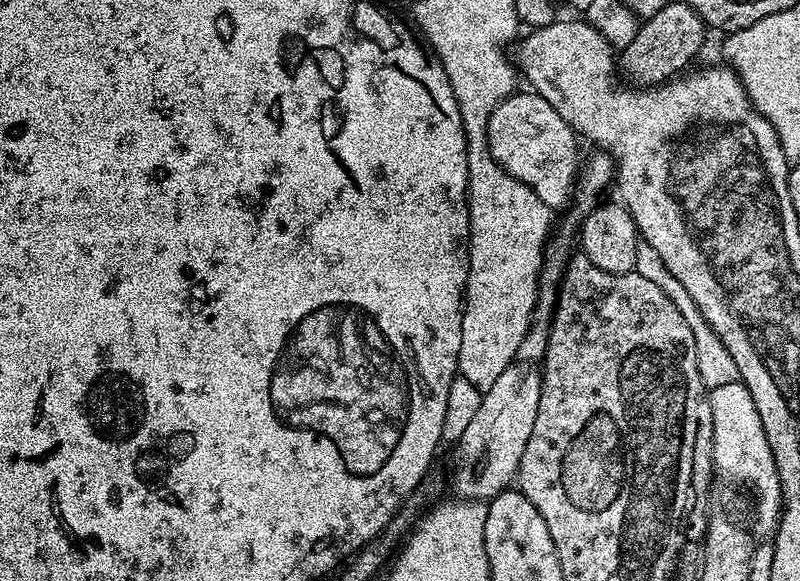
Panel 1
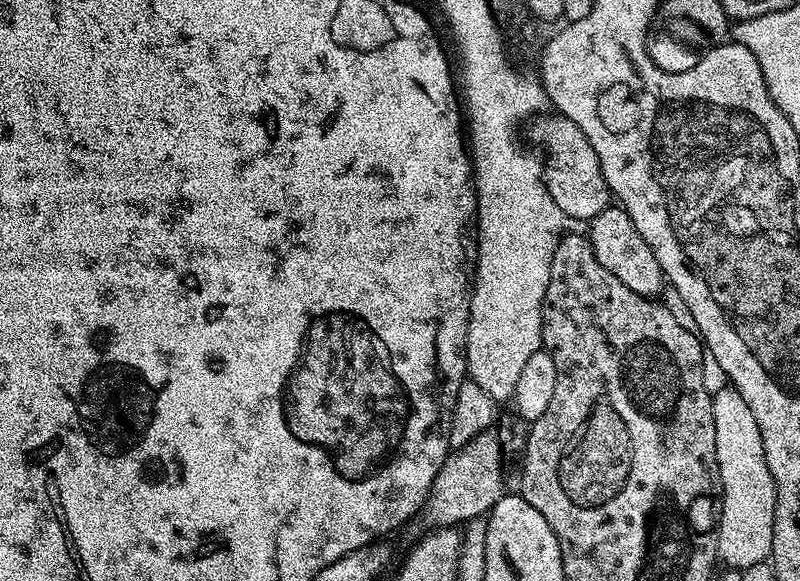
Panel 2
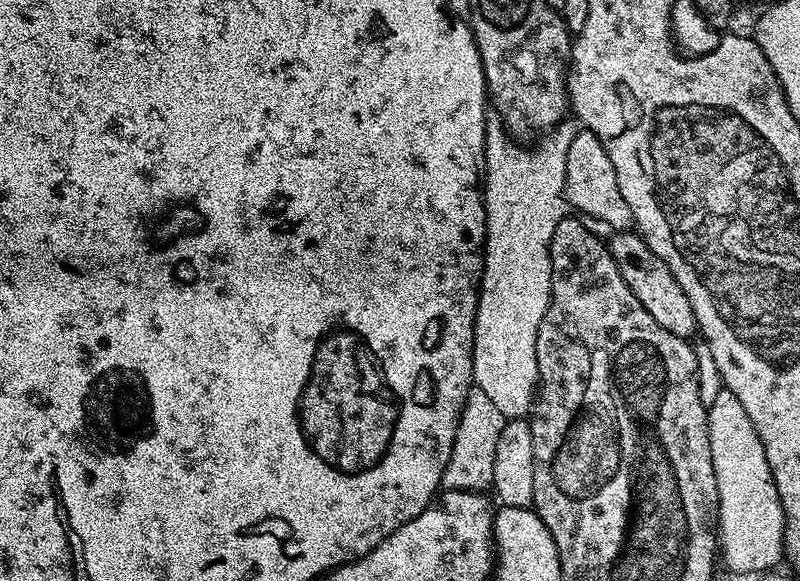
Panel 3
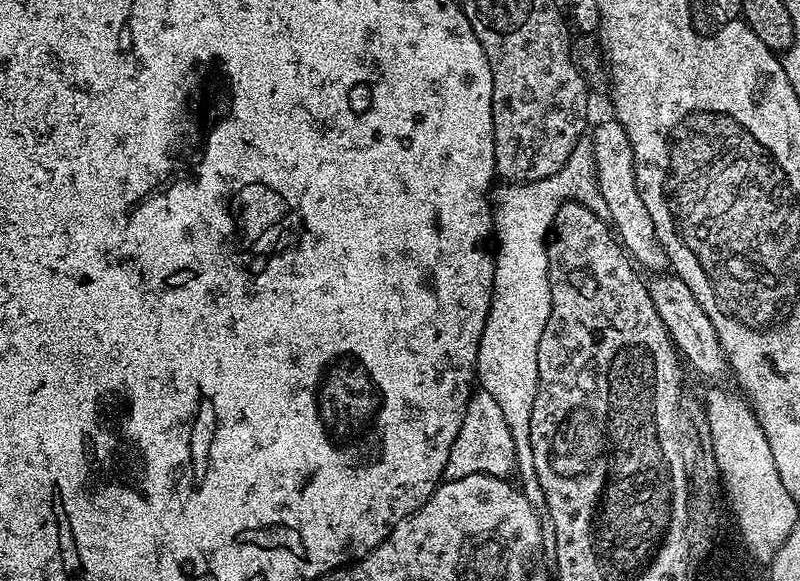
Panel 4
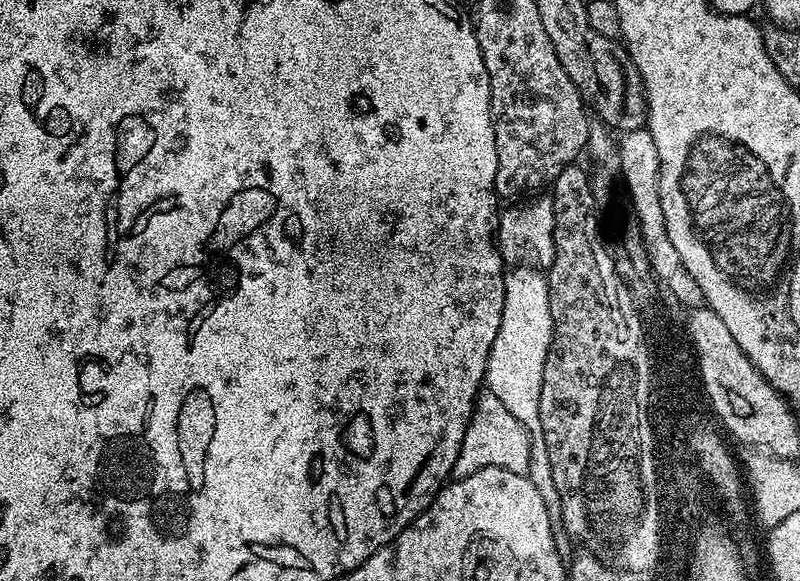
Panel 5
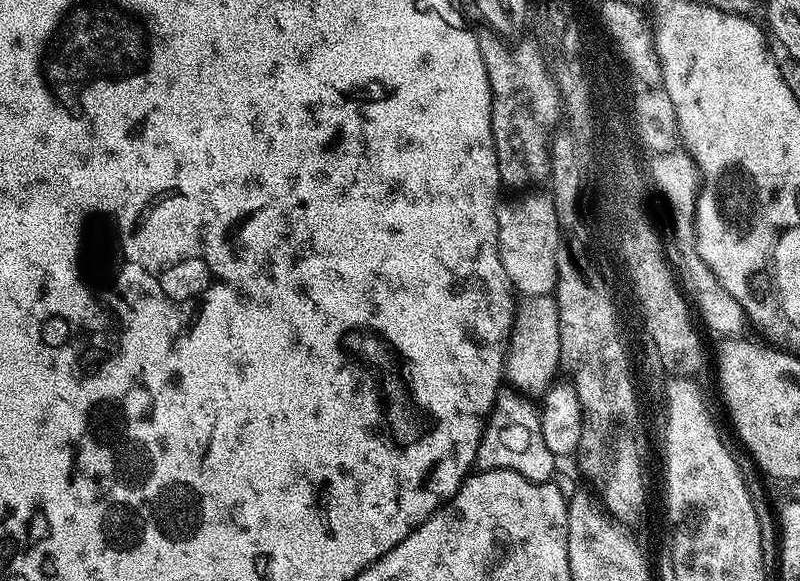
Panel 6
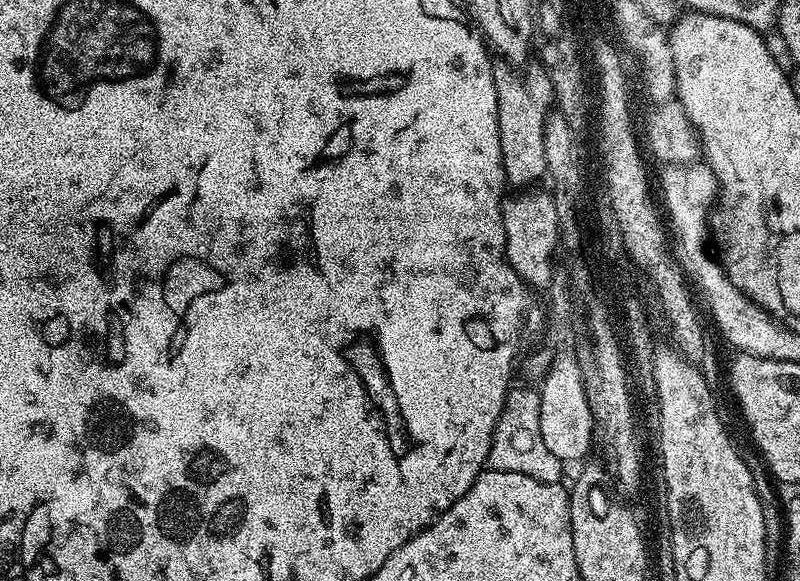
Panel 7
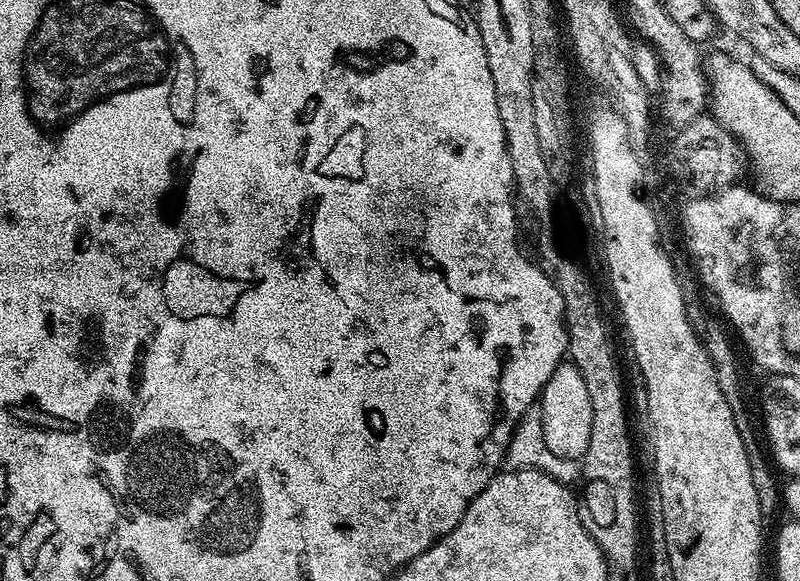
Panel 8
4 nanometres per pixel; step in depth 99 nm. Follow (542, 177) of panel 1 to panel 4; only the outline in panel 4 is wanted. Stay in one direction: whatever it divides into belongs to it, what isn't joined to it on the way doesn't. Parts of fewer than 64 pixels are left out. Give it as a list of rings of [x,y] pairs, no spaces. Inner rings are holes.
[[[608,118],[605,124],[597,126],[596,133],[591,133],[590,139],[592,158],[596,163],[594,175],[598,196],[604,199],[604,208],[608,211],[609,216],[607,219],[614,225],[615,235],[633,261],[638,264],[640,262],[654,274],[665,271],[669,267],[668,255],[658,240],[654,222],[651,221],[646,205],[642,201],[642,194],[638,194],[634,174],[634,154],[626,130],[617,120]],[[614,223],[616,223],[616,228]]]

